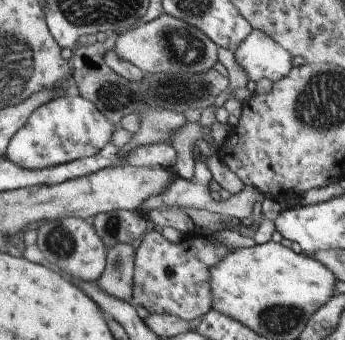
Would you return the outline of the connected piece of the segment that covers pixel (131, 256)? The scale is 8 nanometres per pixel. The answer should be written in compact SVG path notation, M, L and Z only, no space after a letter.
M116 244L107 249L104 270L96 284L110 298L130 302L132 298L135 251L131 244Z

